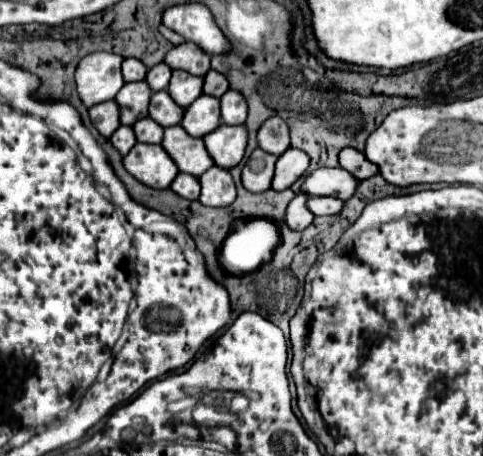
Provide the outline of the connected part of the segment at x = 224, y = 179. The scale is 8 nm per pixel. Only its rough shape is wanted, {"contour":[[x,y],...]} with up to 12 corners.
{"contour":[[211,167],[201,183],[199,203],[229,207],[235,185],[227,169]]}

